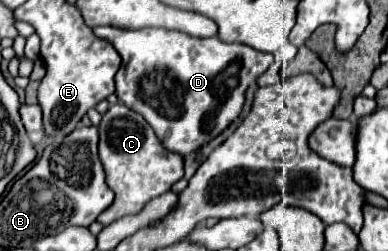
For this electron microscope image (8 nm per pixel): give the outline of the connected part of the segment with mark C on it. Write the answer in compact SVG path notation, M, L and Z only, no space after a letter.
M123 103L109 107L99 123L99 157L107 173L107 185L115 191L115 201L97 217L101 225L141 211L147 201L169 191L183 177L183 157L167 151L151 125Z

